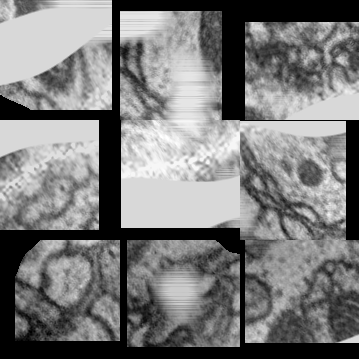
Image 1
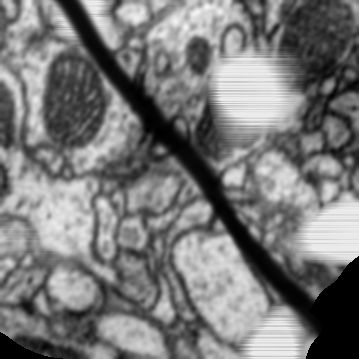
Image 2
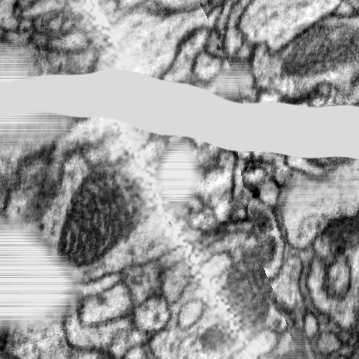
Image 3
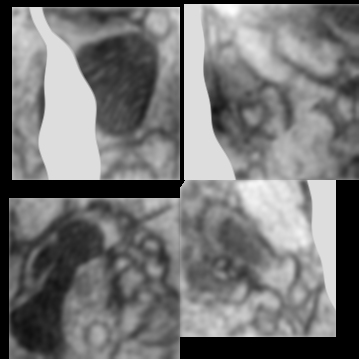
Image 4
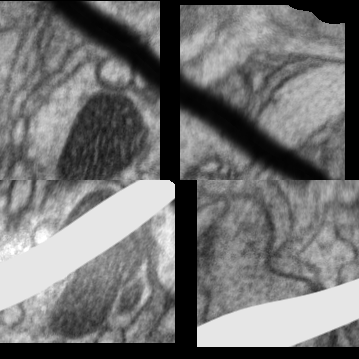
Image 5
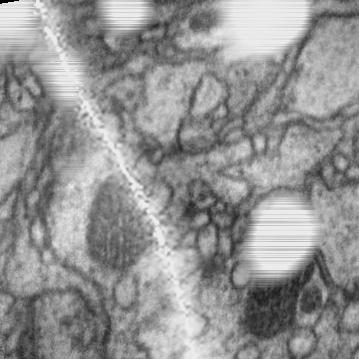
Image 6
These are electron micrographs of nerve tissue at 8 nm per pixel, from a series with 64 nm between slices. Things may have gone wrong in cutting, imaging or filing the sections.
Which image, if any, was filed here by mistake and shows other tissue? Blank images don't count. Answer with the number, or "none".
none

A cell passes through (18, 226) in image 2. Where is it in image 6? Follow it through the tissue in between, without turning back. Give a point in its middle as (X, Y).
(129, 91)

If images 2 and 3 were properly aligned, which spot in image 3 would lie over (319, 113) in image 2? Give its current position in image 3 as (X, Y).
(315, 286)

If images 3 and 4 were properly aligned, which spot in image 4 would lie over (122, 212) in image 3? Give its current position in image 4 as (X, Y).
(101, 72)

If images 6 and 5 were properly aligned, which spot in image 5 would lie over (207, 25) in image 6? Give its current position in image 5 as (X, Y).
(191, 31)

